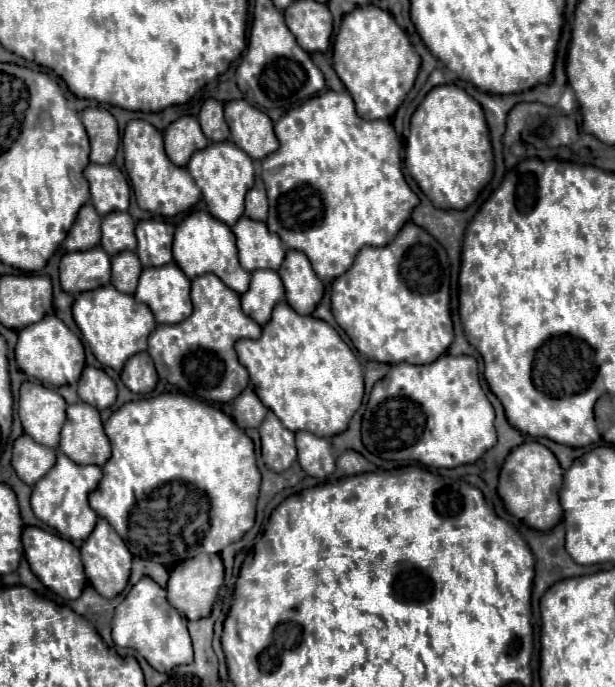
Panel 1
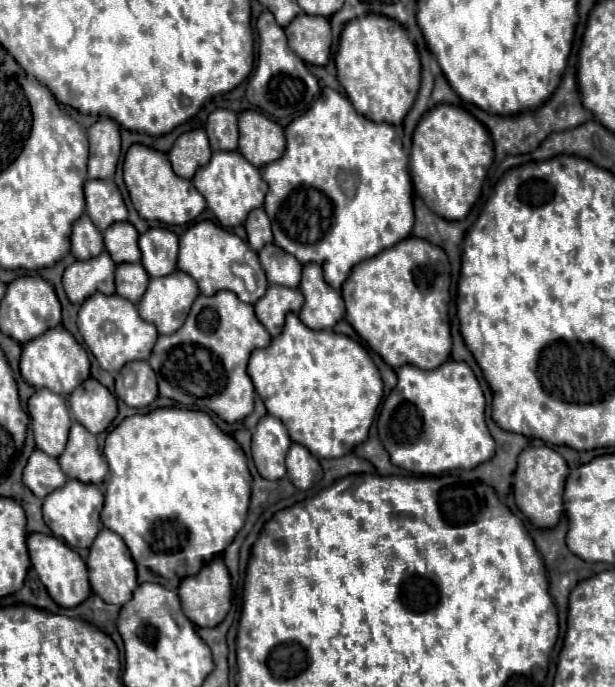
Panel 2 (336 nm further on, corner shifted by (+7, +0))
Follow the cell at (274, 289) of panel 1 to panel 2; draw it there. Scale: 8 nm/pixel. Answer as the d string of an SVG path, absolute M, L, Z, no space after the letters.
M269 285L265 297L261 297L255 303L255 315L261 321L261 325L271 333L271 337L277 337L283 331L285 315L299 313L303 303L305 303L305 297L301 295L299 289Z

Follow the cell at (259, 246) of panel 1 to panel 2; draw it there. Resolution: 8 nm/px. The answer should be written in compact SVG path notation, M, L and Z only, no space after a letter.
M265 245L259 251L259 259L271 285L299 287L303 265L297 261L297 257L281 251L277 245Z

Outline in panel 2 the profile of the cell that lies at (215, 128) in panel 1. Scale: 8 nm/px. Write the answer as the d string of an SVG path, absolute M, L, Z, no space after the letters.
M215 109L207 117L205 131L213 151L235 151L237 149L237 113L229 109Z

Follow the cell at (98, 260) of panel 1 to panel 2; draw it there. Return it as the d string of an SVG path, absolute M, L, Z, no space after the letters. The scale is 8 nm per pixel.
M107 251L87 261L75 261L65 269L63 287L71 303L81 305L95 291L115 293L115 263Z

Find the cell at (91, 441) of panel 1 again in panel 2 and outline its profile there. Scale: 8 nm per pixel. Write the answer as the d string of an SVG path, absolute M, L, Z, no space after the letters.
M73 423L67 447L59 457L59 465L69 479L93 485L101 485L109 473L105 457L97 445L97 437L85 431L81 423Z

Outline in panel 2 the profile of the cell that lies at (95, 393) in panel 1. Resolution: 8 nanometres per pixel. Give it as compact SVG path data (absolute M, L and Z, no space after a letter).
M87 379L69 395L71 415L91 433L105 431L117 417L117 401L97 379Z

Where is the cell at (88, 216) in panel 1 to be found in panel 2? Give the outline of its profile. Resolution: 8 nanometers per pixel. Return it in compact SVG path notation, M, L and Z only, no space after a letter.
M81 215L73 223L73 235L71 235L71 253L77 259L91 259L97 257L103 251L103 235L97 231L97 227L91 223L89 215Z

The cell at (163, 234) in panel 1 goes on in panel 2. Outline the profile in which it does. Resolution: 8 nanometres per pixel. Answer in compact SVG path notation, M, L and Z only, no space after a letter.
M153 227L139 237L139 247L143 253L141 263L151 277L169 275L177 269L179 239L173 231Z

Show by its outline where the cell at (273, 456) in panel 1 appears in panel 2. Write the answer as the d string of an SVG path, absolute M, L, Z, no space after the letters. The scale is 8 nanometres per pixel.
M273 415L261 417L251 443L253 463L261 477L265 479L285 477L285 455L289 445L291 439L285 431L285 425Z

